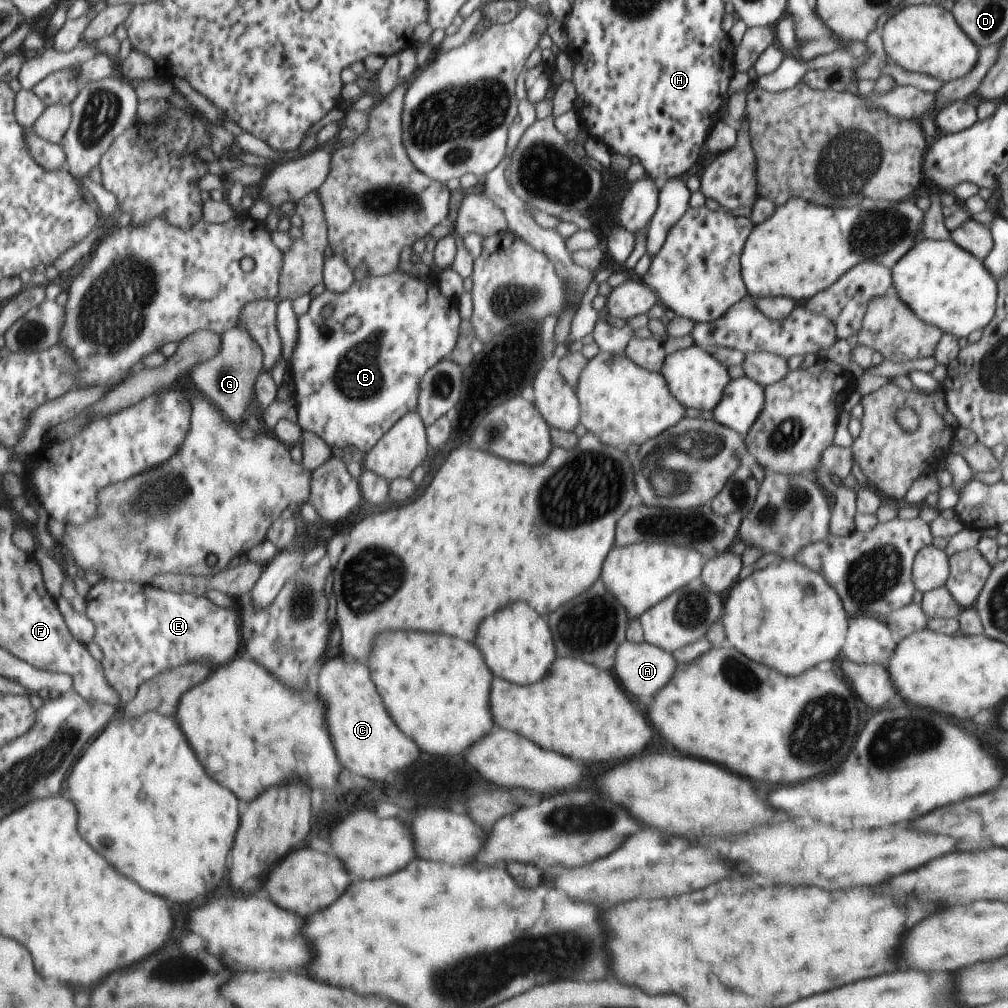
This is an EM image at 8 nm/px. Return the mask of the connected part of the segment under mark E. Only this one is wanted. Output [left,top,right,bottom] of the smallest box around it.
[86,578,241,702]

